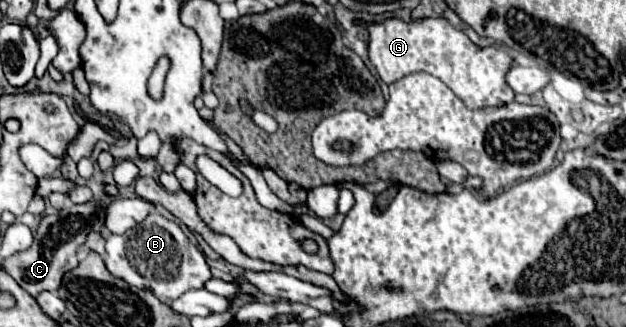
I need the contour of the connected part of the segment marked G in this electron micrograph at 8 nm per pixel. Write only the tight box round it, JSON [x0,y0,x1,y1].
[367,18,515,108]

